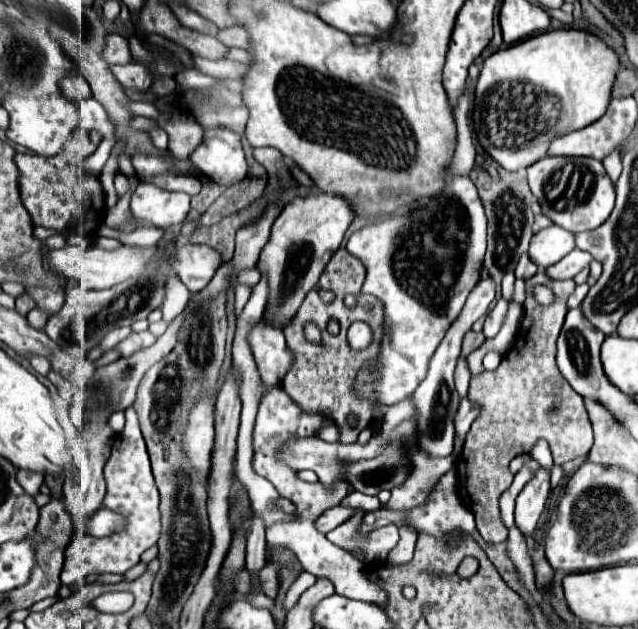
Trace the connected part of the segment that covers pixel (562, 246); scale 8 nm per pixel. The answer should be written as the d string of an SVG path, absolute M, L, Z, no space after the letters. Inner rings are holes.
M554 224L532 236L528 256L538 268L546 268L562 260L574 248L574 234Z

